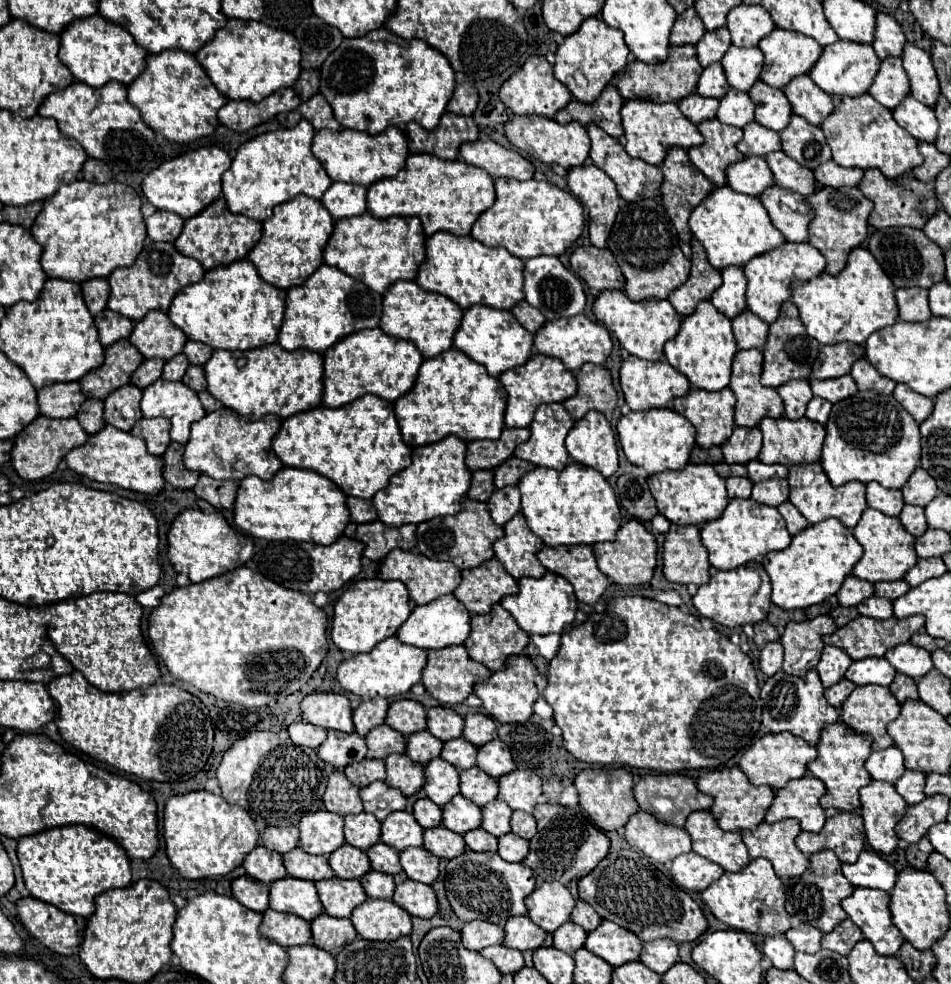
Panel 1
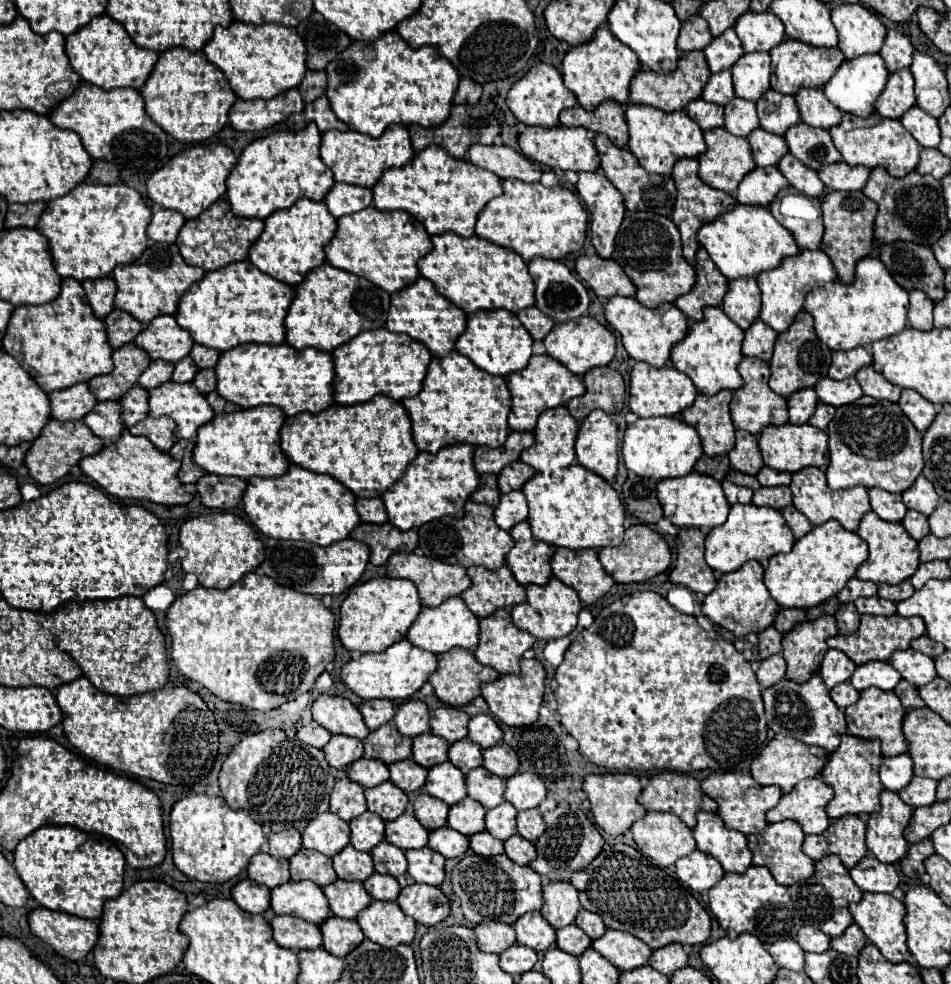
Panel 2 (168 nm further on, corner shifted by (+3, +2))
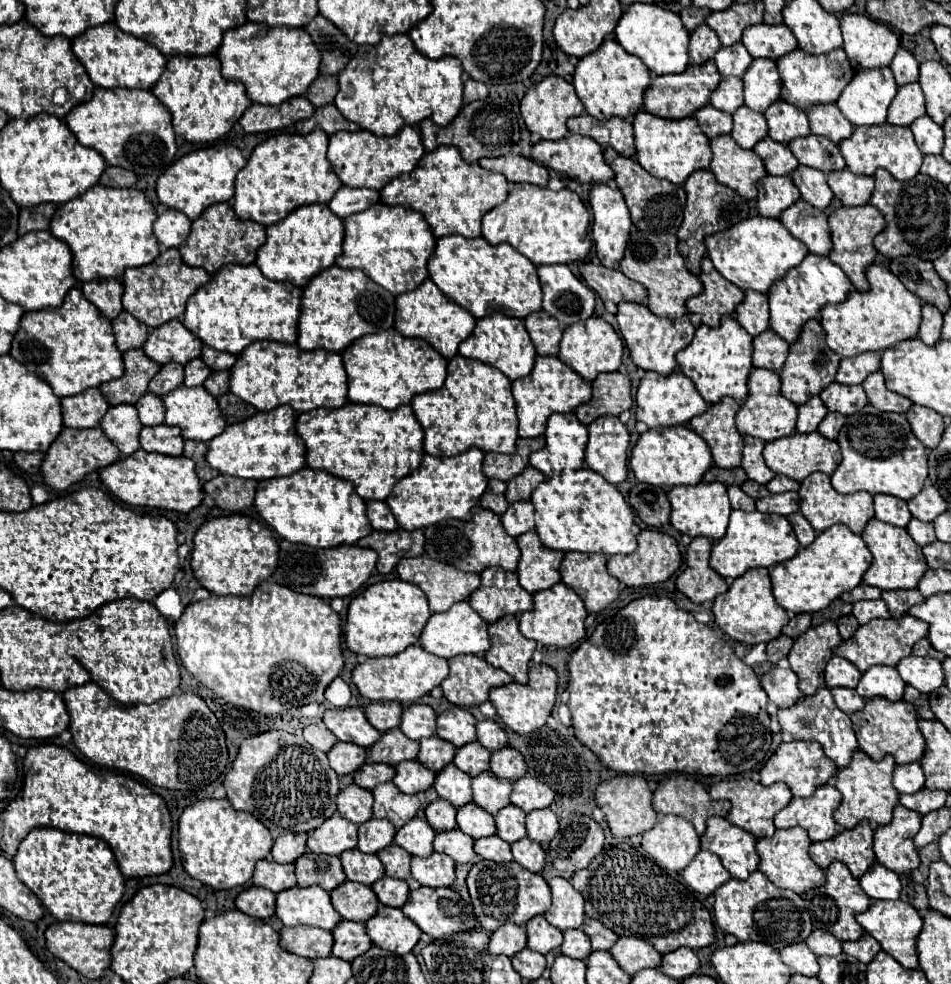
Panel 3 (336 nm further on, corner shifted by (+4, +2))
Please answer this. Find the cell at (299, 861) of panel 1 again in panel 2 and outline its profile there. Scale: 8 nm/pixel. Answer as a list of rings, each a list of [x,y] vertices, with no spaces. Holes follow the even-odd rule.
[[[300,849],[298,855],[290,859],[290,875],[294,881],[310,879],[320,887],[330,885],[338,879],[332,867],[332,859],[310,849]]]

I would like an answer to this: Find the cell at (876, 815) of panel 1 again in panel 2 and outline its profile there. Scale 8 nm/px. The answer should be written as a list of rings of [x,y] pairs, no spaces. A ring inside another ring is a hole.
[[[882,791],[882,809],[868,819],[866,845],[882,863],[898,863],[908,853],[904,829],[912,819],[912,807],[904,803],[894,791]]]

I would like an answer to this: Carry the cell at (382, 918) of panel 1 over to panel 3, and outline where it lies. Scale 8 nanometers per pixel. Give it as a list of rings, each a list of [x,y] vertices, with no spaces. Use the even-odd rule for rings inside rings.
[[[383,905],[373,919],[365,921],[365,929],[377,947],[397,955],[409,953],[421,937],[421,929],[401,909]]]

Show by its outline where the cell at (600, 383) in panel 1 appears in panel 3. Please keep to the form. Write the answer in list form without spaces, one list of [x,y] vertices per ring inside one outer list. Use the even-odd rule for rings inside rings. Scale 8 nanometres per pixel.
[[[623,371],[613,373],[601,373],[591,383],[593,397],[589,403],[583,403],[577,407],[575,415],[581,419],[581,423],[589,425],[593,419],[601,415],[619,415],[621,411],[631,409],[631,381],[629,375]]]

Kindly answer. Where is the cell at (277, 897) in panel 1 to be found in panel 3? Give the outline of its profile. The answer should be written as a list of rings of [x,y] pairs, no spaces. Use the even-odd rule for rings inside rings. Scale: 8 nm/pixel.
[[[299,885],[277,893],[277,917],[285,927],[311,925],[327,931],[341,921],[341,915],[333,909],[325,889]]]

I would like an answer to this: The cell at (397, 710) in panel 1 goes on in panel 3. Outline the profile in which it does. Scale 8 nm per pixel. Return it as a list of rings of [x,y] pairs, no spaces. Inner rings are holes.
[[[413,703],[413,705],[403,709],[399,729],[409,739],[415,739],[415,741],[419,741],[423,737],[431,737],[431,735],[435,735],[435,729],[437,729],[435,711],[429,705]]]

